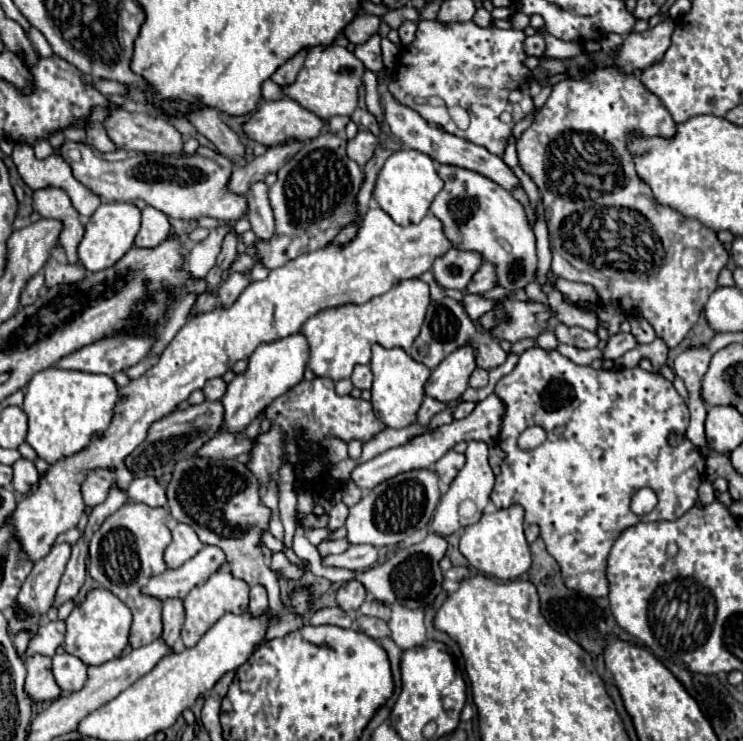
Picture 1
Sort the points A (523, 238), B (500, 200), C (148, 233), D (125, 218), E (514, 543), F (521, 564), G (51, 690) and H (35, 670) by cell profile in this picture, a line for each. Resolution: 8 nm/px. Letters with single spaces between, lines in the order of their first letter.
A B
C
D
E F
G H

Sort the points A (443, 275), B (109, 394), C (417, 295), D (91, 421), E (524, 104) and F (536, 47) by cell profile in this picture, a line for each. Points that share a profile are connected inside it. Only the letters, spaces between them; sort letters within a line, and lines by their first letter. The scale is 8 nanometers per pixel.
A
B D
C
E
F

